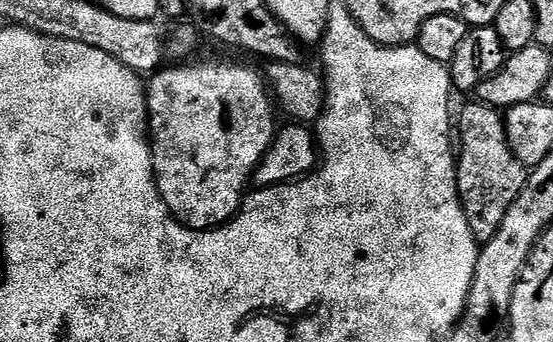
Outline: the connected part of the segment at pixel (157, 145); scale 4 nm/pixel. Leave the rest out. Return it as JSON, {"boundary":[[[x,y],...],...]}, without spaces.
{"boundary":[[[199,61],[196,65],[187,64],[191,63],[175,63],[170,67],[164,67],[146,82],[151,162],[155,172],[155,185],[159,188],[161,199],[167,204],[167,209],[171,212],[172,217],[180,221],[182,225],[186,225],[188,229],[206,231],[215,229],[219,225],[226,225],[239,212],[239,206],[242,205],[243,198],[249,189],[247,181],[249,185],[255,176],[255,169],[261,163],[265,151],[269,151],[271,141],[276,135],[275,113],[277,114],[277,106],[273,100],[272,90],[260,70],[258,73],[257,70],[250,69],[247,65],[238,65],[235,61]]]}

